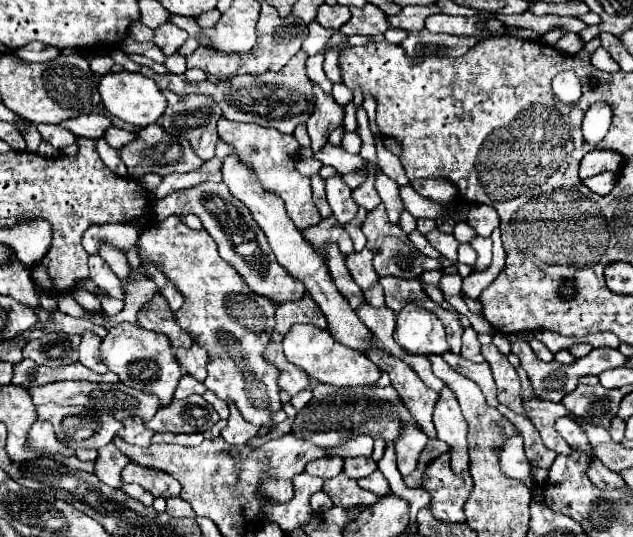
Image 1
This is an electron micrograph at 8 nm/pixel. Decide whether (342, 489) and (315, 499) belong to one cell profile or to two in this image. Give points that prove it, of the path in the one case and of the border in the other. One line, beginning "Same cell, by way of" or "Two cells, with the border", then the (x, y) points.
Two cells, with the border (322, 490), (323, 492), (325, 492), (325, 494), (327, 494), (327, 496), (329, 496), (329, 498), (331, 498), (331, 500), (333, 500), (334, 505)

